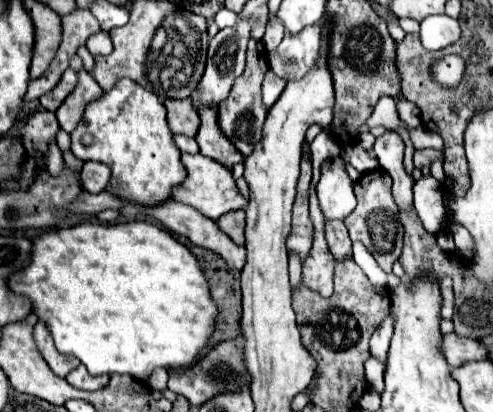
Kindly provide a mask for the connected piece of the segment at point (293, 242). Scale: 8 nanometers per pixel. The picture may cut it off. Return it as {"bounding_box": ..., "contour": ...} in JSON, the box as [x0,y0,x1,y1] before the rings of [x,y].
{"bounding_box":[286,158,314,260],"contour":[[[302,158],[302,172],[298,180],[298,194],[296,202],[292,208],[292,228],[290,236],[286,240],[288,252],[294,252],[304,260],[312,248],[312,238],[314,238],[314,226],[308,216],[308,186],[312,178],[312,166],[306,158]]]}

